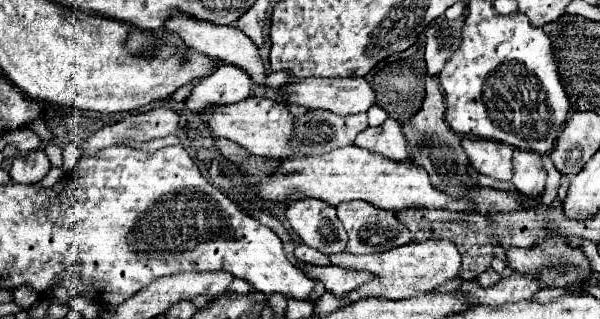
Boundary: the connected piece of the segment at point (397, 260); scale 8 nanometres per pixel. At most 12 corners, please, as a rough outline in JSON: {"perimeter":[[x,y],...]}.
{"perimeter":[[425,240],[331,264],[377,274],[360,298],[403,300],[457,278],[461,254]]}

